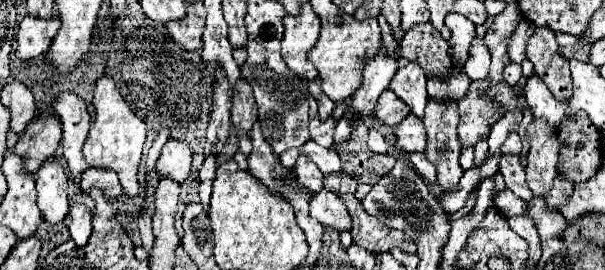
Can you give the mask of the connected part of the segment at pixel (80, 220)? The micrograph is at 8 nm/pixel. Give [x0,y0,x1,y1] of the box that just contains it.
[69,203,93,247]

